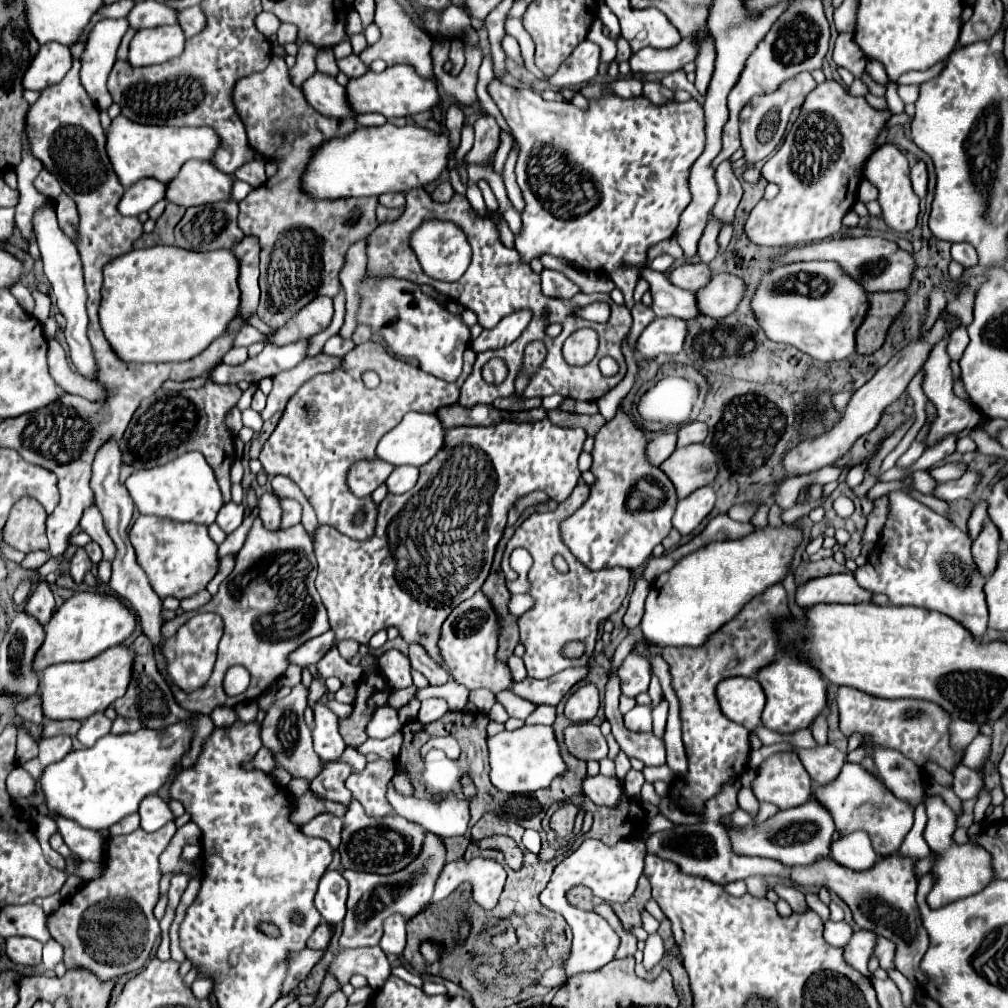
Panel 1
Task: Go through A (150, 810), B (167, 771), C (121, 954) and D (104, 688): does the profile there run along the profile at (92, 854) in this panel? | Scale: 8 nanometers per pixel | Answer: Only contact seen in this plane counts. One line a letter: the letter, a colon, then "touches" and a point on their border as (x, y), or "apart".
A: apart
B: touches (76, 822)
C: touches (105, 851)
D: apart

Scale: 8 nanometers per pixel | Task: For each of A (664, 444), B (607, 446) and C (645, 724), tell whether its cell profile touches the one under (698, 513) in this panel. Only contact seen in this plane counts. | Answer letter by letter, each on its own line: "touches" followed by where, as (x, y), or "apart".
A: apart
B: touches (674, 513)
C: apart

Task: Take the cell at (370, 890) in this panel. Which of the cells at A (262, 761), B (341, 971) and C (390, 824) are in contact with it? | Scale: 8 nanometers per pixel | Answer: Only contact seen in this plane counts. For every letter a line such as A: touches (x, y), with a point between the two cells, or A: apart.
A: apart
B: touches (361, 947)
C: touches (396, 870)

